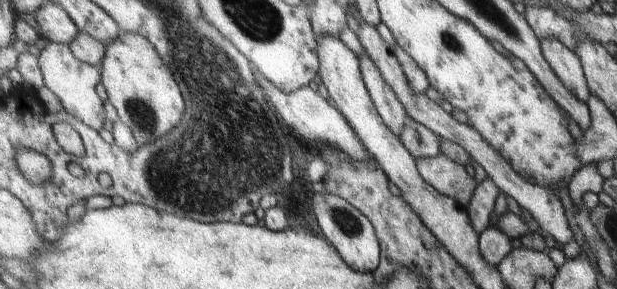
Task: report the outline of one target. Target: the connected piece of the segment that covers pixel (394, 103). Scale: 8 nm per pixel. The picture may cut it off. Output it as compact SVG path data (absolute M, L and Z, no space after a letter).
M360 57L361 70L370 95L382 116L383 122L400 138L409 117L397 93L388 85L376 62L369 57Z

